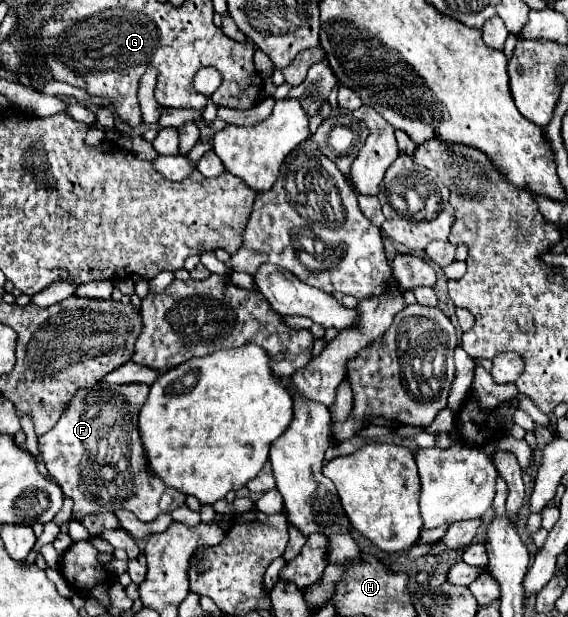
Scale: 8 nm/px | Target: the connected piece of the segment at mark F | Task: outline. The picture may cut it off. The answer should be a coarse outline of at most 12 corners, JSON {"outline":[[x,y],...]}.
{"outline":[[150,385],[84,387],[38,437],[74,521],[184,505],[148,471]]}

